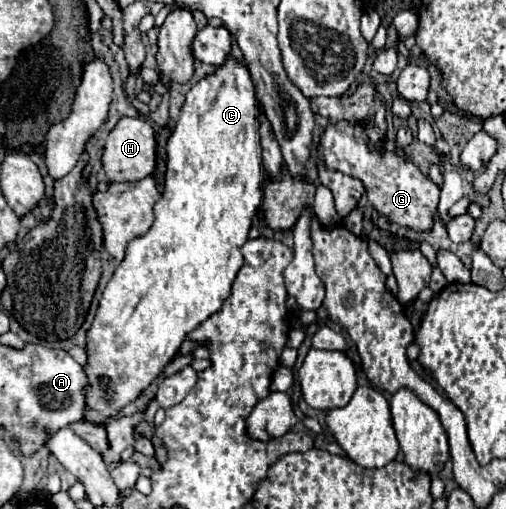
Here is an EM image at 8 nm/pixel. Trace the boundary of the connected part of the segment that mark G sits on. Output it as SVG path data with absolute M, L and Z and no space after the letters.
M330 123L318 139L316 155L328 171L342 171L354 179L360 179L368 203L378 211L380 217L386 217L388 221L400 227L408 227L412 231L432 231L440 189L412 161L400 157L396 151L384 151L384 147L374 147L364 133L362 123Z

